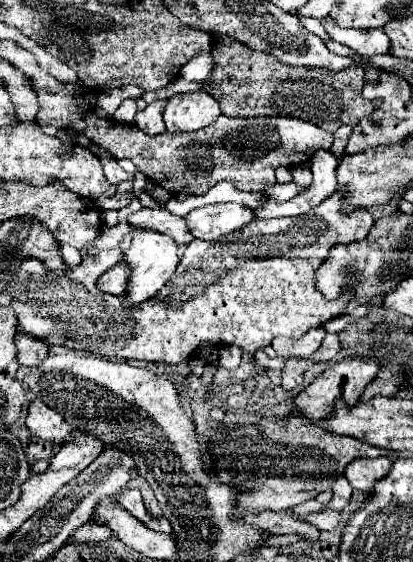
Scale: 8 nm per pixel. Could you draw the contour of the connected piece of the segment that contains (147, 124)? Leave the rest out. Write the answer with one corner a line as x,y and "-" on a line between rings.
156,100
156,102
148,104
144,110
140,110
140,112
136,114
134,124
136,124
142,132
146,132
146,134
150,134
150,136
162,134
162,132
166,130
166,128
164,128
164,120
162,120
164,104
166,104
164,100

